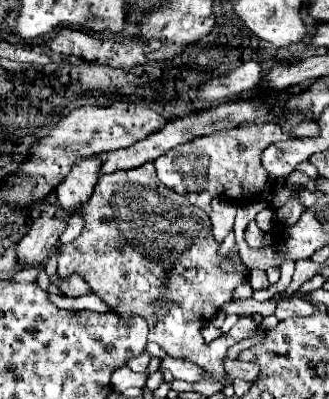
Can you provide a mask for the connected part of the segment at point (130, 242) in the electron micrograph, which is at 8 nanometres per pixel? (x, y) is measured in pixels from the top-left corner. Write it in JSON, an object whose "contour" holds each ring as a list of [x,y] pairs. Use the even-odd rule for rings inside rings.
{"contour":[[[145,163],[133,171],[101,175],[101,183],[97,183],[97,191],[93,193],[93,199],[81,209],[81,215],[85,219],[81,235],[71,243],[61,245],[57,251],[59,275],[79,273],[91,285],[95,295],[99,295],[111,307],[113,313],[123,319],[133,315],[143,317],[149,325],[149,341],[155,341],[169,357],[187,359],[199,365],[205,371],[201,379],[221,381],[225,377],[227,348],[253,337],[257,333],[257,325],[249,315],[243,315],[229,333],[217,337],[211,341],[211,345],[207,345],[201,337],[201,329],[215,317],[221,305],[231,301],[233,289],[243,283],[243,275],[249,271],[247,267],[237,265],[241,275],[219,273],[219,263],[223,257],[217,253],[219,243],[213,239],[209,215],[191,205],[185,197],[177,195],[173,189],[165,187],[157,179],[153,163]]]}

